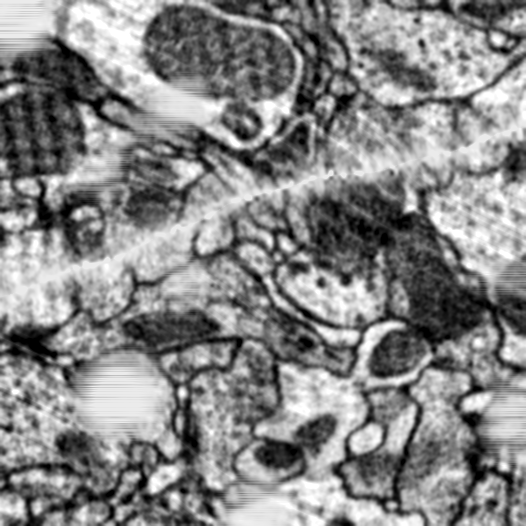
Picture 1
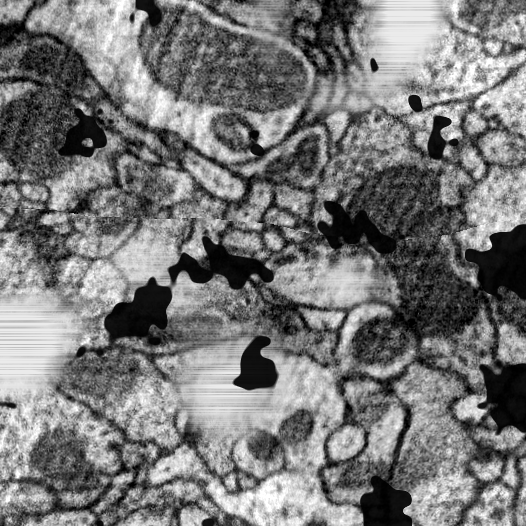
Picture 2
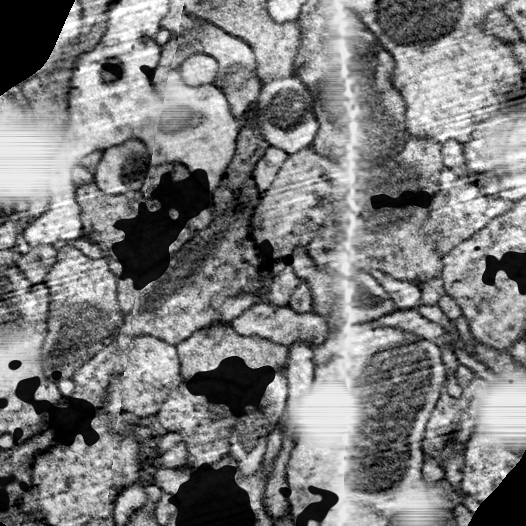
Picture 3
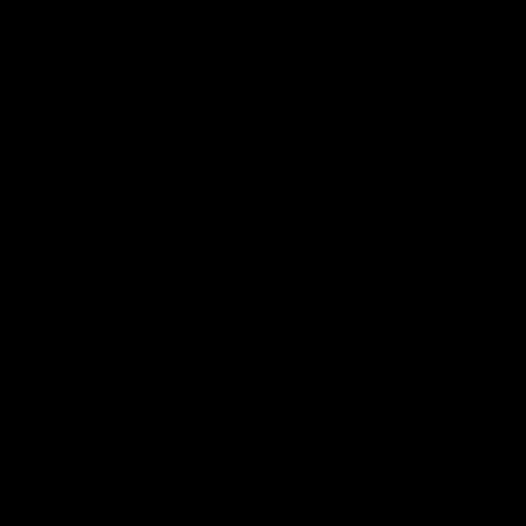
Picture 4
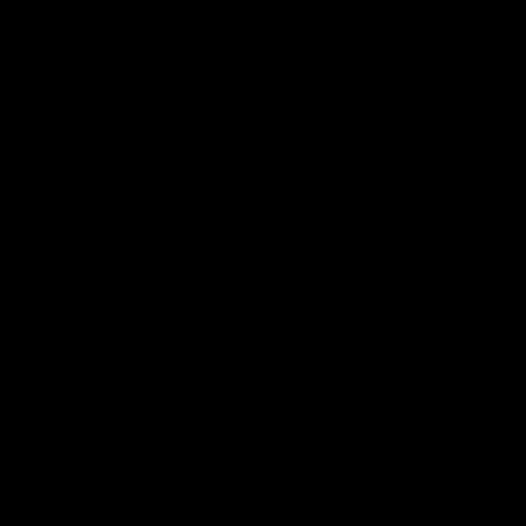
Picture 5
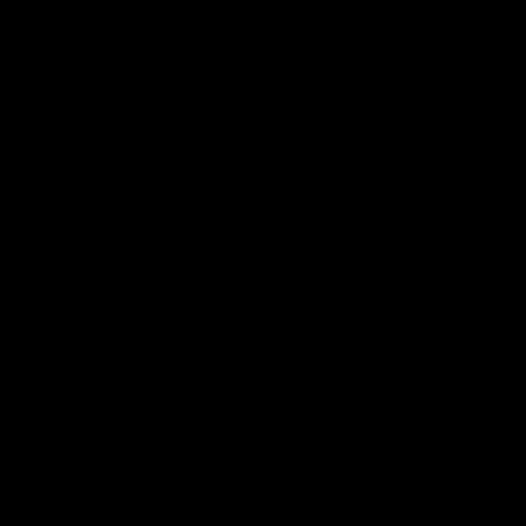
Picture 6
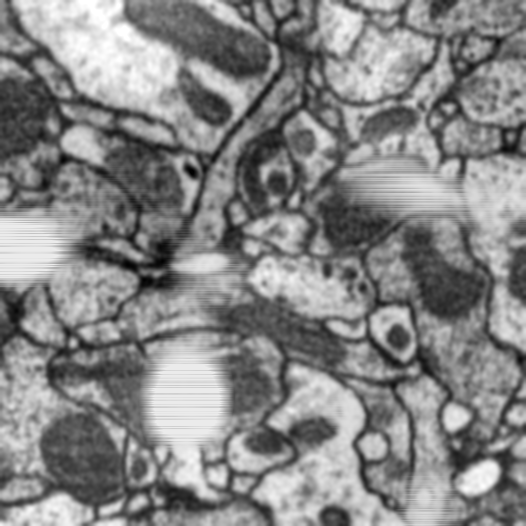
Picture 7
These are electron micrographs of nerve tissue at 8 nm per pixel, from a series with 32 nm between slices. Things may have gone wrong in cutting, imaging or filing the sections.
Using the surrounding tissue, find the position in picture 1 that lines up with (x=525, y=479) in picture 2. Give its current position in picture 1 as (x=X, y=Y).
(x=519, y=468)

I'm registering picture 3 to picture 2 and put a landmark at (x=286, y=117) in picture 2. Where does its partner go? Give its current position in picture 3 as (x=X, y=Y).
(x=381, y=333)

